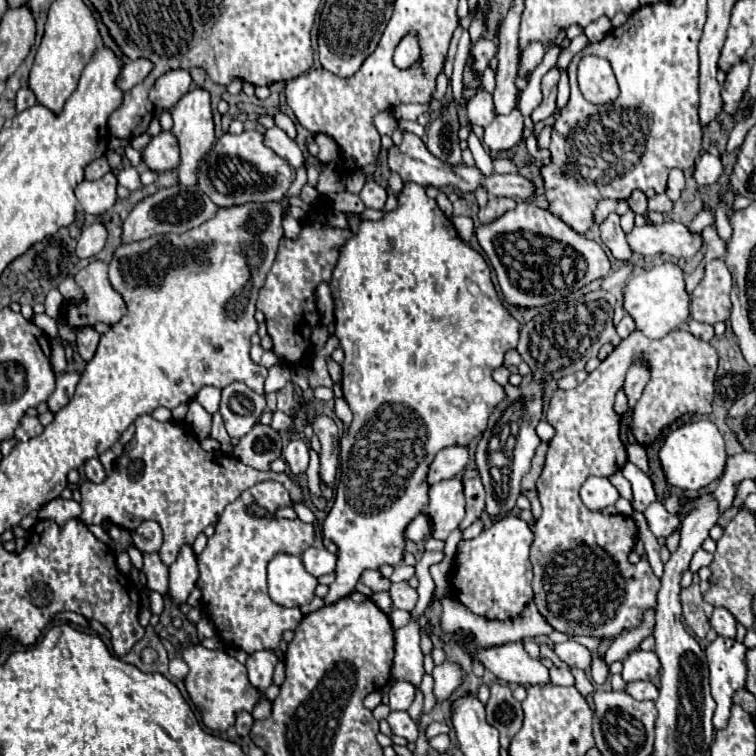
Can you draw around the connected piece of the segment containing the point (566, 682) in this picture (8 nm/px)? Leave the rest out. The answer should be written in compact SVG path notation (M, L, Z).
M557 666L551 668L551 684L557 684L557 686L573 686L573 674L571 672L565 672Z

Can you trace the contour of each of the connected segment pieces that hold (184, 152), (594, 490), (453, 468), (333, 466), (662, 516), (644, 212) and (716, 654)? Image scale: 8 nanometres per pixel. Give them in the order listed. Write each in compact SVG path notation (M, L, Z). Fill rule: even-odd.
M203 88L187 92L175 106L173 110L173 136L179 142L181 150L181 160L177 166L177 180L181 186L195 186L197 184L197 168L201 158L211 150L215 142L215 132L213 132L213 116L211 116L211 104L209 104L209 94Z
M589 476L581 486L581 500L589 510L603 510L615 504L617 498L619 498L619 492L607 478Z
M451 446L451 448L443 448L435 460L429 466L429 474L427 474L427 484L437 484L441 480L449 480L457 474L463 472L465 464L469 460L467 448L463 446Z
M315 416L313 428L321 440L321 454L319 454L319 462L321 462L321 478L333 486L335 476L337 476L337 464L339 464L339 434L337 434L337 426L331 418L327 416Z
M653 502L643 514L645 514L647 522L649 522L651 532L657 538L661 538L661 536L667 538L679 526L679 518L675 514L667 512L667 508L661 502Z
M633 192L633 194L631 194L631 200L627 200L627 204L629 204L629 208L631 208L635 214L643 216L647 224L651 224L651 220L649 220L649 210L647 210L647 196L643 196L643 192Z
M717 636L707 648L707 662L709 662L709 682L711 682L711 694L717 702L713 726L719 730L727 724L729 710L733 706L731 696L735 690L743 688L743 680L747 674L747 668L743 664L743 652L745 644L737 642L735 638L723 638Z

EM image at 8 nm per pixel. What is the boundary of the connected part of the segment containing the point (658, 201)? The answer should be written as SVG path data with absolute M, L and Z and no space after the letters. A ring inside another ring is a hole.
M665 194L663 196L655 196L655 198L649 200L649 210L657 210L657 212L663 212L663 214L671 212L671 206L673 206L673 202Z

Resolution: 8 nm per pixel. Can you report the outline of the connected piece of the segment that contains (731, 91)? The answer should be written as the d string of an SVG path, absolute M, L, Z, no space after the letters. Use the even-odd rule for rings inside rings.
M739 62L727 72L727 80L721 86L721 98L727 112L731 114L737 112L737 104L743 98L749 84L749 76L751 76L751 66L747 62Z

